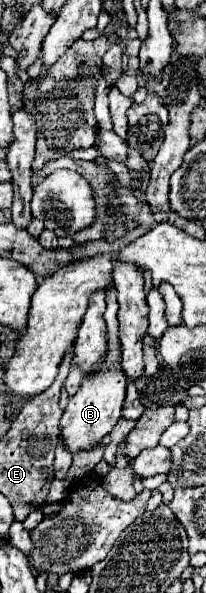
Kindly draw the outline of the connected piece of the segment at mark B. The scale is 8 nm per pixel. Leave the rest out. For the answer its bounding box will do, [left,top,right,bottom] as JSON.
[61,362,127,454]

